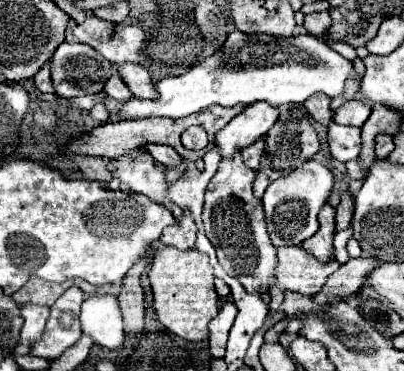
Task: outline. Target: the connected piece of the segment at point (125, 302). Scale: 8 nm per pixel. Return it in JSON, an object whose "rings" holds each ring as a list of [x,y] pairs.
{"rings":[[[147,257],[139,259],[125,275],[123,279],[123,289],[119,293],[119,305],[123,313],[123,323],[125,323],[125,335],[137,335],[143,331],[143,317],[145,317],[145,307],[143,307],[143,289],[139,285],[139,277],[143,269],[147,267]]]}

